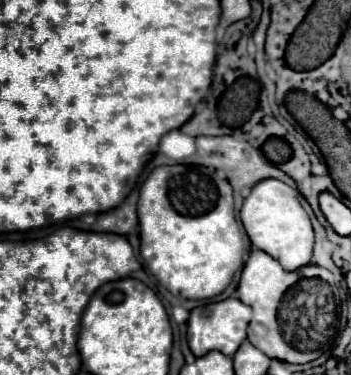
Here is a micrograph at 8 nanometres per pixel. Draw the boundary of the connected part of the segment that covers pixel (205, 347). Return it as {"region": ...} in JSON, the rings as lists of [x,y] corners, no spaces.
{"region":[[[226,298],[222,302],[194,308],[188,320],[188,344],[190,344],[192,354],[204,356],[212,350],[218,350],[226,356],[232,356],[238,350],[238,346],[244,342],[250,320],[252,320],[252,308],[242,304],[238,298]]]}

